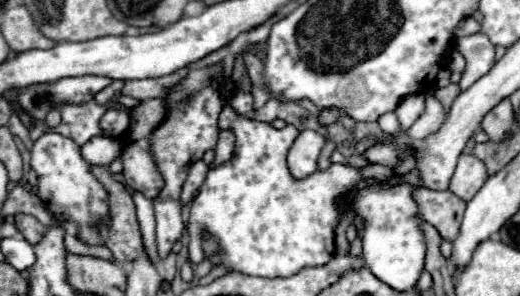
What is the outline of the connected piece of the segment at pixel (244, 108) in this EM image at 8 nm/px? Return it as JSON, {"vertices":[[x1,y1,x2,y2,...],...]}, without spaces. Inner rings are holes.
{"vertices":[[229,93,229,101,231,101,231,107,241,115,253,113,253,97,249,93,233,93,233,95]]}

